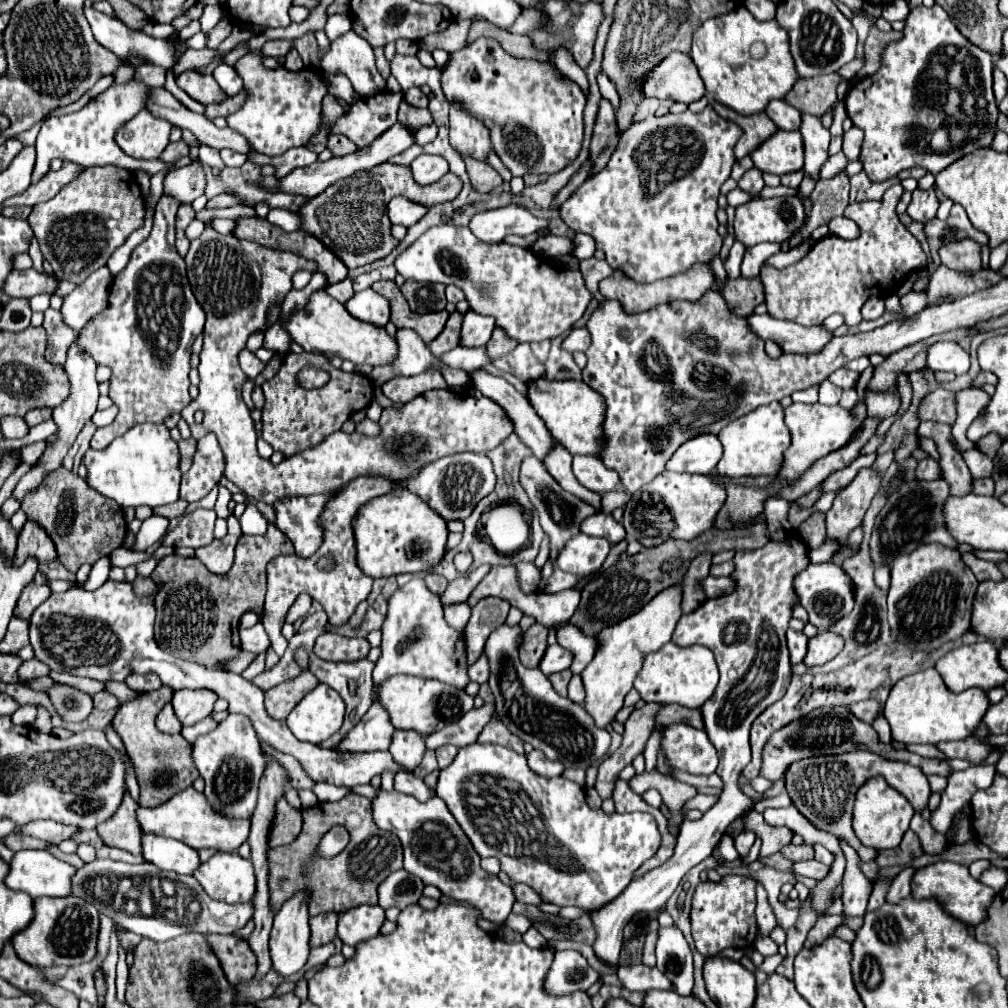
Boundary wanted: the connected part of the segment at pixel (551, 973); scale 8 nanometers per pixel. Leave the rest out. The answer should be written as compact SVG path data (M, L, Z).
M562 950L562 952L554 954L554 962L548 970L548 976L544 978L544 990L550 996L566 996L566 994L572 994L572 992L578 992L578 990L586 992L596 980L598 980L598 972L584 960L584 956L580 952Z

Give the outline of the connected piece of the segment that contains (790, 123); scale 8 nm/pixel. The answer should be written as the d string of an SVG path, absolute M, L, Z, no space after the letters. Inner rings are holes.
M772 100L766 108L766 114L780 130L798 130L800 128L800 112L786 104L784 100Z

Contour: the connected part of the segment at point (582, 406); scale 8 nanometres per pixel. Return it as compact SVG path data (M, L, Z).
M536 378L528 380L526 398L544 420L546 428L556 436L556 442L562 444L572 456L574 454L594 454L600 450L600 420L604 420L604 400L598 392L592 392L582 380L546 380Z

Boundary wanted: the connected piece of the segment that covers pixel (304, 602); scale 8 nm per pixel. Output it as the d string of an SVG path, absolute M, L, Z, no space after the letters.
M300 594L300 596L296 598L296 602L294 602L294 606L290 608L290 612L288 612L288 616L286 616L286 622L294 624L298 618L304 618L304 616L308 614L310 606L312 606L312 598L310 598L308 594Z

